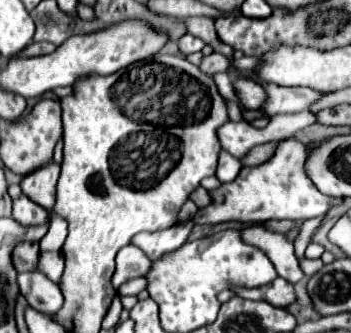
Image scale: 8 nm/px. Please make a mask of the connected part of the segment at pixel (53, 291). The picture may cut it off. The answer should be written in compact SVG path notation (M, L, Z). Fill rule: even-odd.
M25 271L17 275L19 291L27 303L47 315L55 315L63 307L63 293L57 283L45 277L41 271Z

